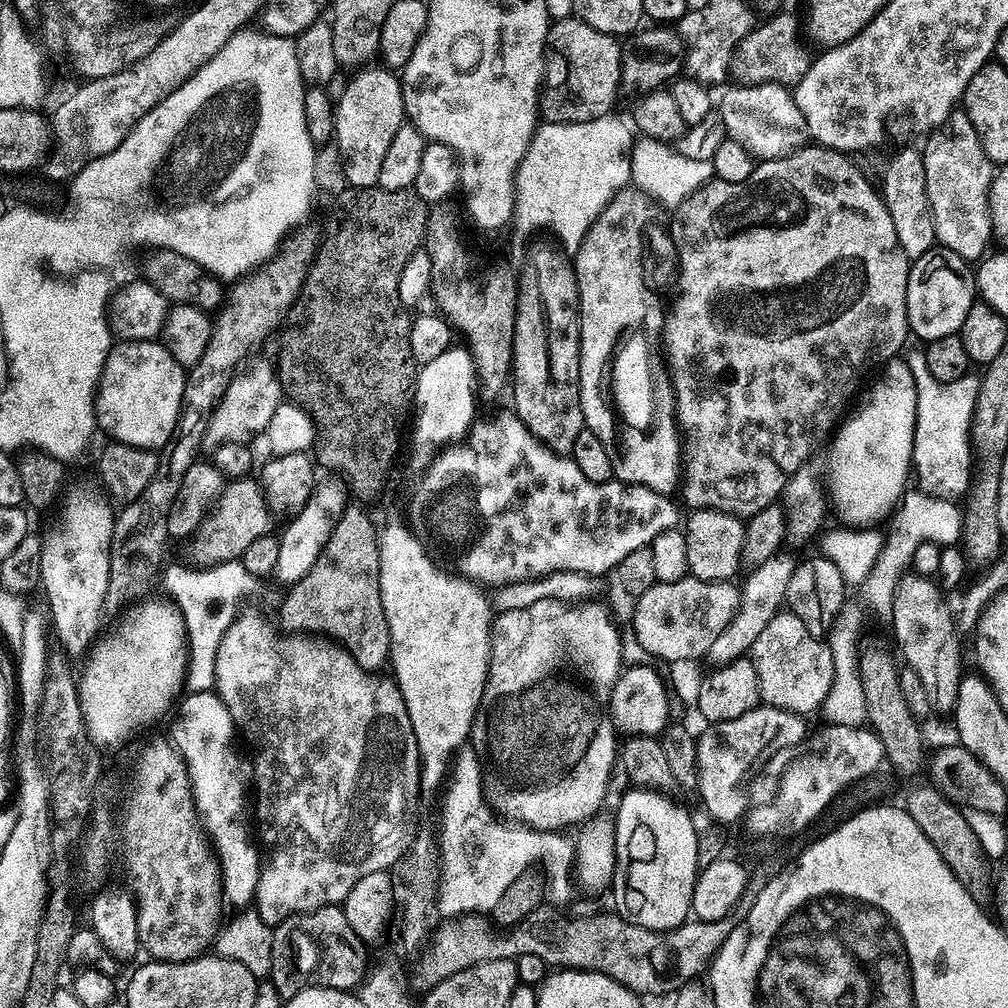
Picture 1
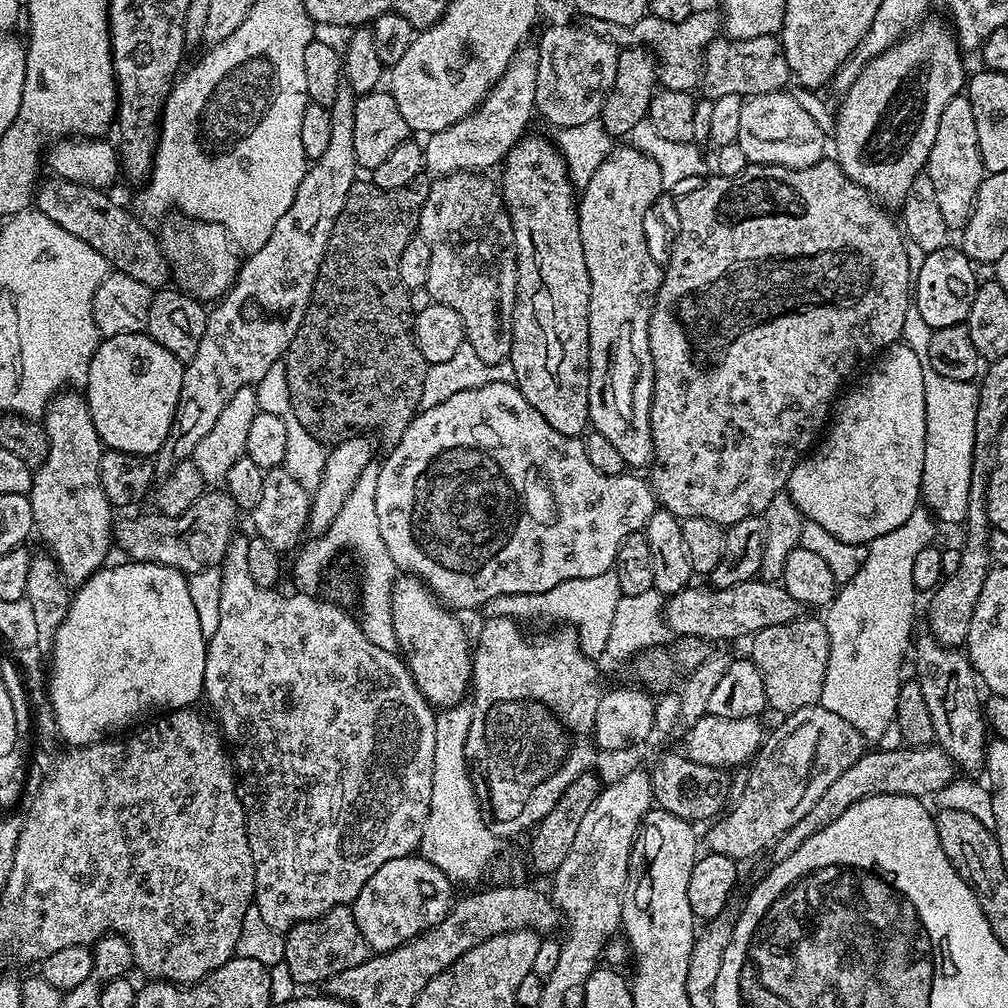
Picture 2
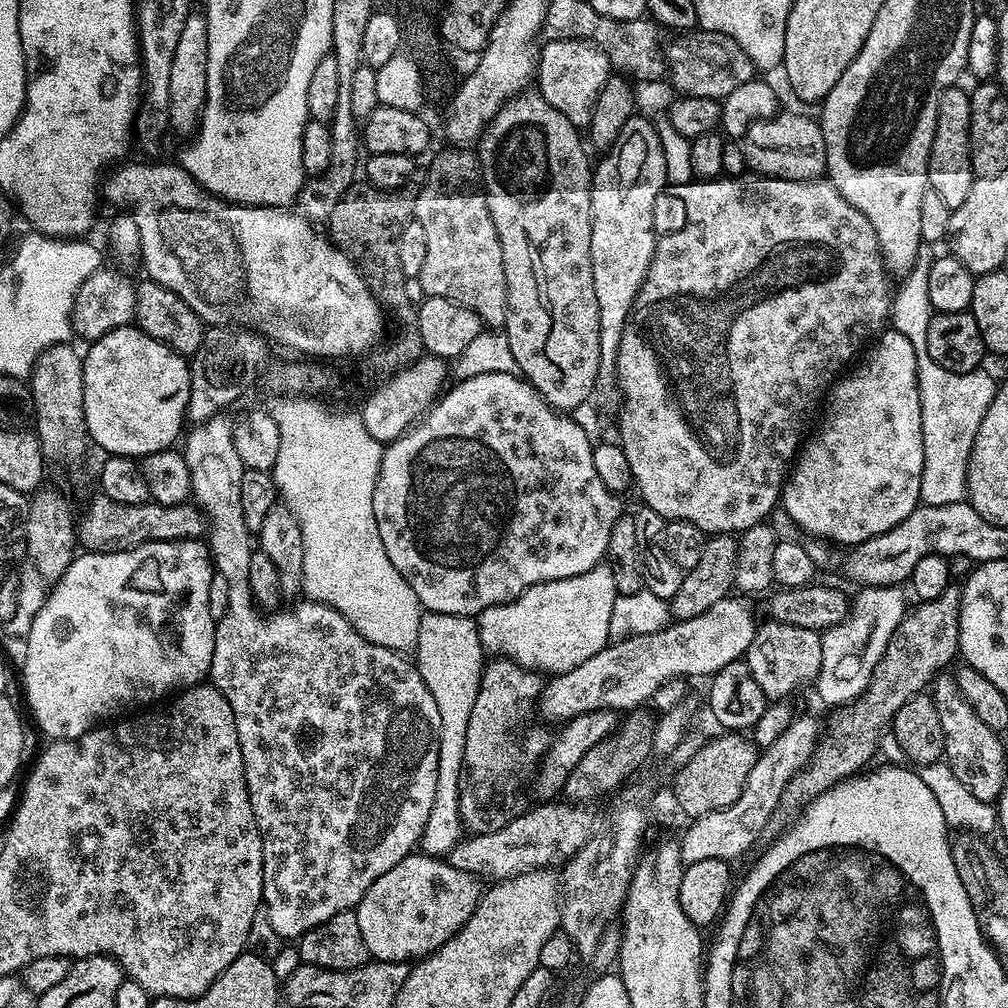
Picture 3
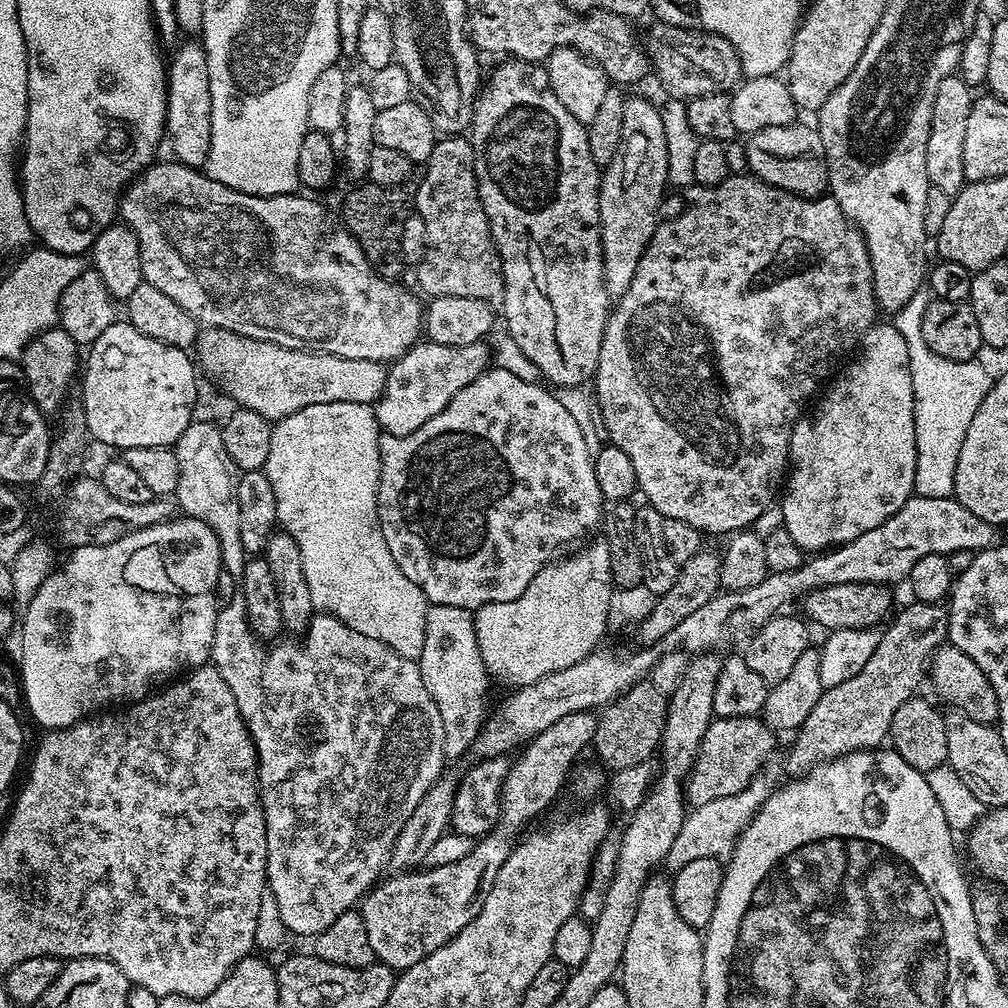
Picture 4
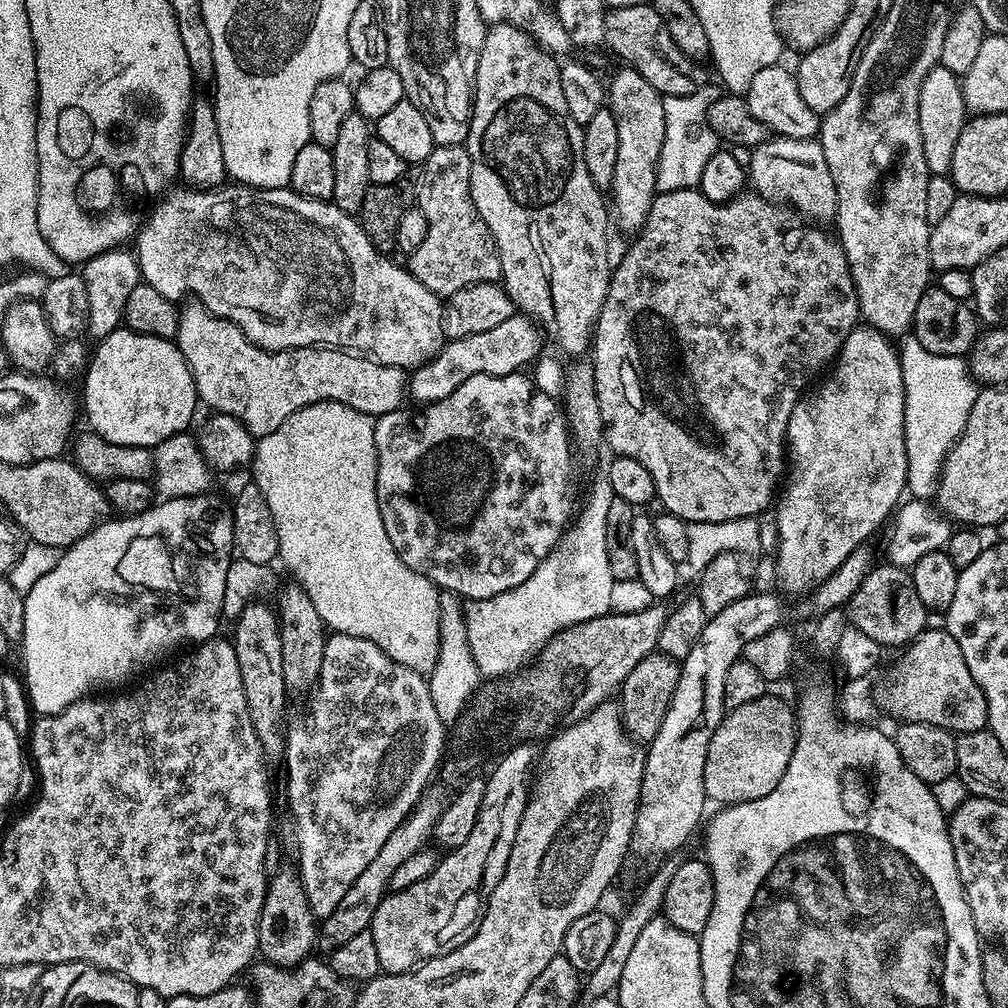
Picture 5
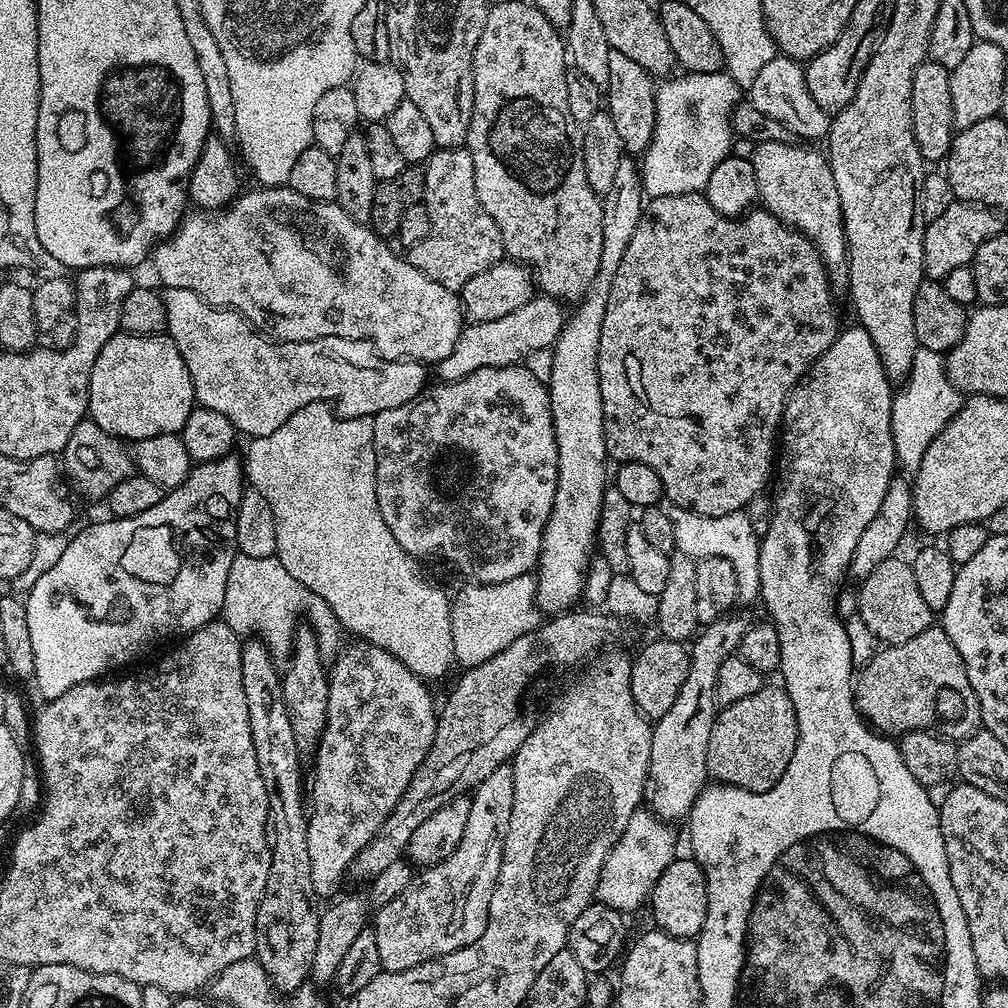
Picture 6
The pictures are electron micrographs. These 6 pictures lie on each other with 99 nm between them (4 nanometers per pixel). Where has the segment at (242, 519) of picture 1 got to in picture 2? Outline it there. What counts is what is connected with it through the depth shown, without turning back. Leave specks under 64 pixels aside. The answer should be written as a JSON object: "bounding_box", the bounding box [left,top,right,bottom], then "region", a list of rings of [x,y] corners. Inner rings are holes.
{"bounding_box":[115,490,238,574],"region":[[[205,490],[198,502],[180,516],[161,516],[155,510],[149,512],[149,516],[128,514],[125,520],[115,521],[115,547],[120,547],[129,561],[170,566],[185,574],[201,572],[223,564],[226,550],[238,532],[237,506],[224,490]]]}

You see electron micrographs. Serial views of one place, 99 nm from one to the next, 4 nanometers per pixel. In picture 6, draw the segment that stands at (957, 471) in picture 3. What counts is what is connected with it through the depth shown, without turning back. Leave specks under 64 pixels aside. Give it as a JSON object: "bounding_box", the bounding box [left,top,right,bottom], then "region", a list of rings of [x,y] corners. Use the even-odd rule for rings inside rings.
{"bounding_box":[892,347,962,474],"region":[[[917,347],[914,354],[914,362],[907,380],[903,381],[904,388],[895,393],[892,398],[892,437],[894,438],[894,450],[896,451],[896,460],[901,469],[905,468],[908,474],[915,474],[918,466],[922,466],[922,454],[926,454],[926,446],[938,438],[940,431],[950,423],[954,414],[958,414],[962,403],[962,394],[950,382],[946,360],[941,353],[934,350],[926,350]]]}

